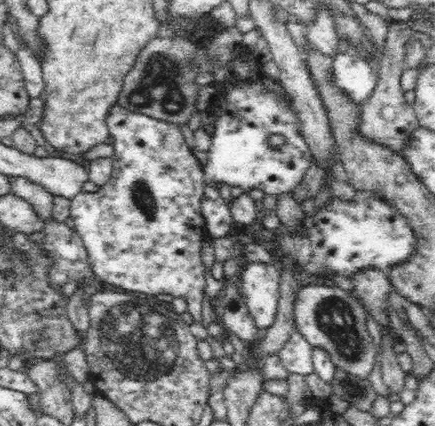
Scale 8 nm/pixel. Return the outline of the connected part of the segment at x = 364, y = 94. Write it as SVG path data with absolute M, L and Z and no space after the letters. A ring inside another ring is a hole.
M348 53L338 54L332 63L331 72L332 84L336 84L339 91L345 92L355 103L366 101L377 86L377 69Z

